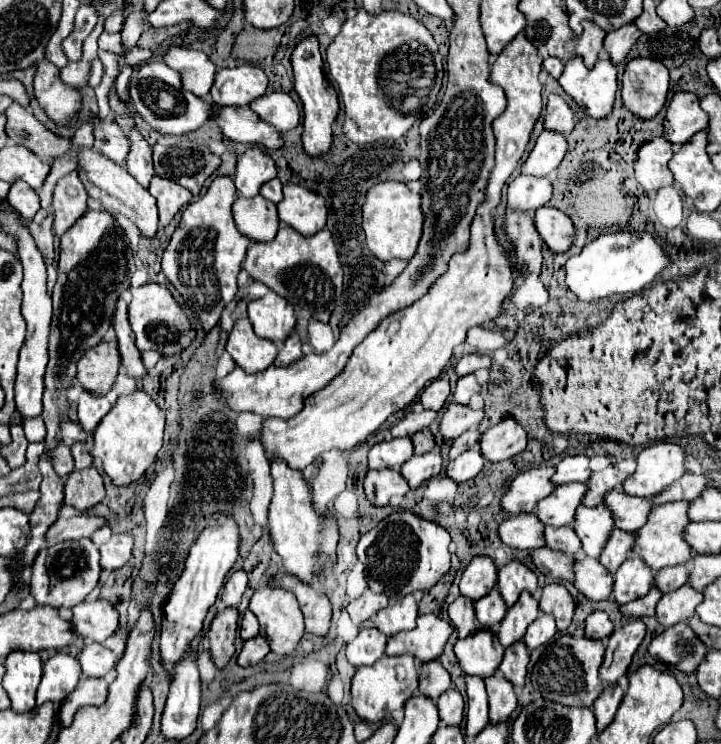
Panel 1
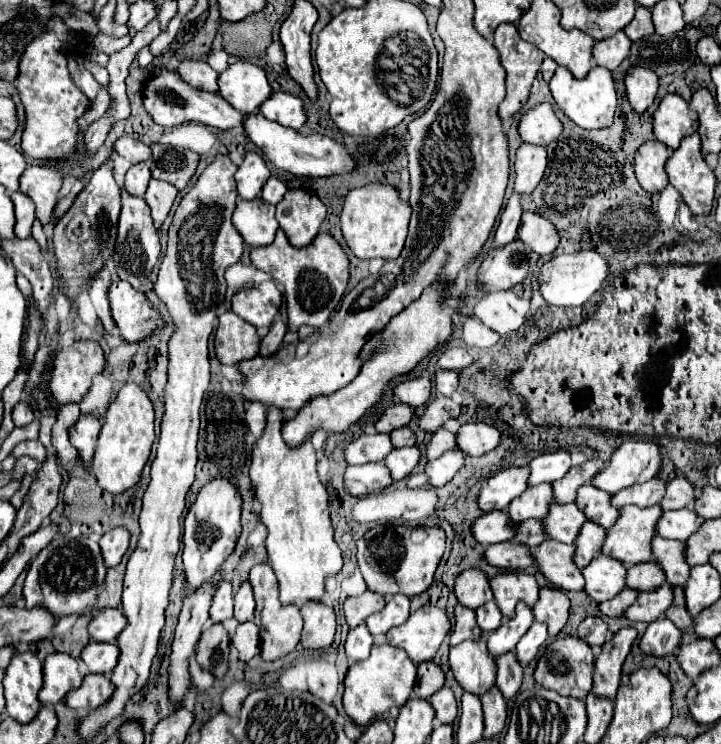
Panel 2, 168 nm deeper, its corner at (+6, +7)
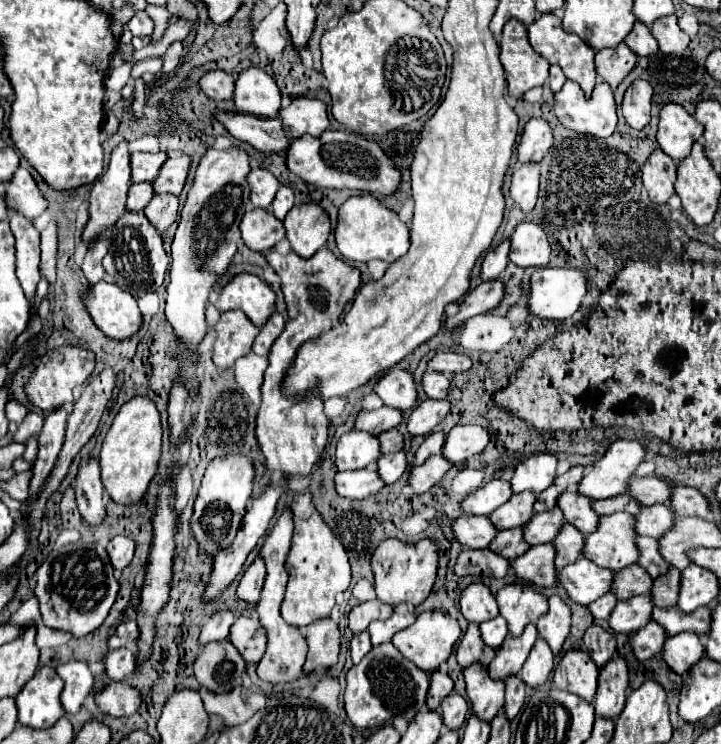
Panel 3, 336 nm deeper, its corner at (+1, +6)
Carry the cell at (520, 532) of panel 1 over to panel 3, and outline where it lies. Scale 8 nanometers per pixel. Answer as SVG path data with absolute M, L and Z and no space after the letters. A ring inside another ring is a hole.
M465 515L453 521L453 533L463 547L471 549L485 549L497 537L497 529L489 521L489 517L475 515Z

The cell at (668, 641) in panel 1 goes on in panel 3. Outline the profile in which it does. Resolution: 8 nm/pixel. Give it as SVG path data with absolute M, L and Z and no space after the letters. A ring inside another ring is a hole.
M651 621L651 623L645 625L643 629L639 629L639 631L629 639L629 643L631 643L633 653L637 655L637 659L645 661L645 659L651 659L653 655L661 653L663 645L665 645L665 639L667 639L665 629L663 629L659 623Z

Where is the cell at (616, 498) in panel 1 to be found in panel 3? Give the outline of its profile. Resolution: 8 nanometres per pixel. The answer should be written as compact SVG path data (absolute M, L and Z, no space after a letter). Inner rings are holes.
M567 491L561 495L561 501L557 505L565 513L565 521L577 525L577 529L581 529L585 535L597 531L599 513L593 509L589 497L577 491Z

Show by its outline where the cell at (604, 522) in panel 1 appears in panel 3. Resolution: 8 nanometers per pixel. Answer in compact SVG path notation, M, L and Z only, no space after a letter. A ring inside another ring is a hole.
M559 507L545 511L545 513L537 513L533 517L533 521L529 521L529 525L525 525L525 541L529 545L551 543L557 537L557 533L561 531L563 523L565 523L565 517Z

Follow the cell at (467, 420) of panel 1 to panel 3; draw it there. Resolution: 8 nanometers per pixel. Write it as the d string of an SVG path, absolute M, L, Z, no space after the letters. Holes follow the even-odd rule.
M427 399L423 403L419 403L409 421L407 421L407 429L411 435L427 435L435 429L435 425L439 425L439 421L449 413L451 409L451 403L447 399L443 401L433 401L433 399Z

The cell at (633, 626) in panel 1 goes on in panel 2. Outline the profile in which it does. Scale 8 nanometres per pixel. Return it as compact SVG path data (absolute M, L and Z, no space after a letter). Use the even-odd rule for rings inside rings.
M622 628L602 646L594 666L594 688L592 688L594 696L610 700L616 698L620 686L620 670L636 636L638 634L634 628Z

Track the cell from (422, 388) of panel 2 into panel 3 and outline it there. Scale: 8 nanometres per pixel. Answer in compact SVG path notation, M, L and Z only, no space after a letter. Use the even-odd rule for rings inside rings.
M391 369L375 385L375 393L385 401L385 405L395 405L397 409L411 409L417 405L417 385L409 371Z

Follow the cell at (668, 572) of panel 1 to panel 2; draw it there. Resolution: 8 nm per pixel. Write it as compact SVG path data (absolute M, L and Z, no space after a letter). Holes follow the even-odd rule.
M656 562L630 566L626 572L626 588L632 588L632 590L656 590L664 582L666 582L666 576Z

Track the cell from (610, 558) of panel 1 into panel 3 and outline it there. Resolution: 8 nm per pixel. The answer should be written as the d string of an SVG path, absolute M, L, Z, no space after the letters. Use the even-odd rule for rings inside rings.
M565 523L561 527L561 535L557 535L553 539L553 545L557 549L557 557L555 557L555 565L557 569L563 569L565 565L577 561L583 555L583 547L585 547L585 535L575 527Z

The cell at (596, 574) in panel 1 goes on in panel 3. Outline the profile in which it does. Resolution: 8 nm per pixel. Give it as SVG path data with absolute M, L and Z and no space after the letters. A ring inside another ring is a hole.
M551 543L531 547L525 555L511 561L511 569L517 577L537 587L557 587L555 549Z

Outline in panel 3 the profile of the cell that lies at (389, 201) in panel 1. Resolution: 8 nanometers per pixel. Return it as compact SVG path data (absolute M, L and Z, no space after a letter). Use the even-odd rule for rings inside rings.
M371 193L353 195L339 209L335 239L341 255L347 261L367 263L371 259L383 259L387 263L393 263L403 257L409 249L409 225L403 223L395 211L385 207Z

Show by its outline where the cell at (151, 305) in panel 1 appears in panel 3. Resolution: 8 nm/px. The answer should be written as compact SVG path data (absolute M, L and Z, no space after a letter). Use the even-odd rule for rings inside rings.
M97 283L87 291L85 303L95 325L111 339L129 339L143 325L143 315L137 307L137 299L131 293L119 289L115 283Z

